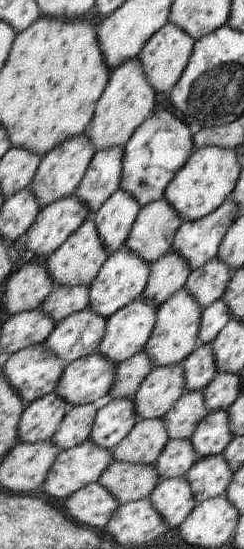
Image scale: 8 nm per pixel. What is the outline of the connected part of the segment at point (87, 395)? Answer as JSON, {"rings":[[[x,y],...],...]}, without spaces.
{"rings":[[[101,354],[79,358],[65,365],[53,393],[72,406],[93,403],[110,392],[116,365]]]}

